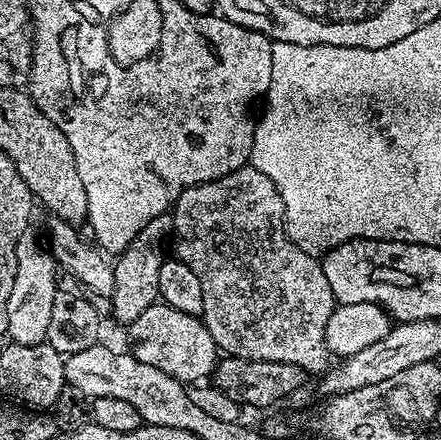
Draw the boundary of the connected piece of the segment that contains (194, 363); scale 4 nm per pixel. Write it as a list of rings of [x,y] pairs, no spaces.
[[[160,300],[147,308],[139,320],[128,323],[127,330],[128,349],[132,354],[143,360],[143,364],[151,364],[151,368],[159,368],[159,372],[167,372],[167,376],[180,382],[204,383],[218,364],[219,351],[211,332],[207,332],[204,321],[195,316],[187,316],[187,312],[179,312],[179,308],[166,306]]]

